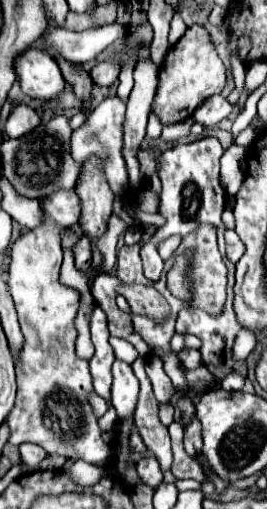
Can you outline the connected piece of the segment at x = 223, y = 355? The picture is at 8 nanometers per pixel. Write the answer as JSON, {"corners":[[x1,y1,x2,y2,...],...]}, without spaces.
{"corners":[[227,260,227,270,229,270,229,284,227,284,227,304,223,308,221,314,217,316,211,316,209,312,201,310,201,308,195,308,195,306,185,306,179,310,179,316,177,316,177,332,187,332,187,334,195,334,201,338,201,358,203,358,203,364,209,368,209,372,215,376,215,378,225,378,227,374,235,372,240,374,245,379,247,378,247,362,245,360,237,360,233,356,233,342,235,342,235,336,237,332,241,330,241,324,235,316,235,310,233,310,233,274,235,274,235,266]]}

